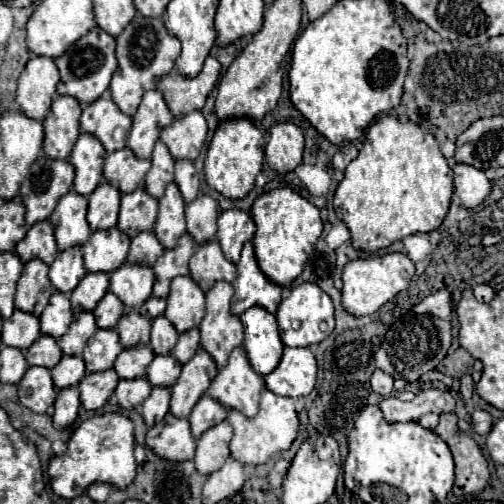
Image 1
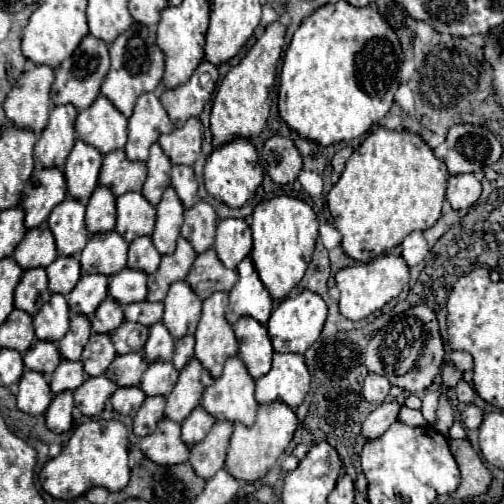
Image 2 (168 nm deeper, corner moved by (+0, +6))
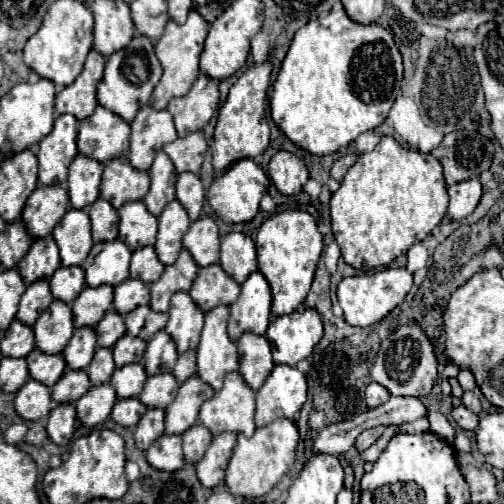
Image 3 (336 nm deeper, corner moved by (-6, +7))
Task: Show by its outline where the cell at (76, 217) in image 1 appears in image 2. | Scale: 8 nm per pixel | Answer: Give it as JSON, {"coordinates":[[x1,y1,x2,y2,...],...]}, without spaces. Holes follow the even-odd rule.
{"coordinates":[[66,198,52,210,48,226,54,234,58,256,66,258,70,254,80,254,84,250,90,238,90,232,84,224,84,210,86,204,74,198]]}

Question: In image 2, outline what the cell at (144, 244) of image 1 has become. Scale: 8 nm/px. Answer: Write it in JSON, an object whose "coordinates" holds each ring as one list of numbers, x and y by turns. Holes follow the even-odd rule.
{"coordinates":[[138,236,128,248,128,266,152,274,160,264,160,254,148,236]]}

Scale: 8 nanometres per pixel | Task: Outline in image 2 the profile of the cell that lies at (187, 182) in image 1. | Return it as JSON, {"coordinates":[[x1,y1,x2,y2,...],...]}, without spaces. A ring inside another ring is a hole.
{"coordinates":[[182,164,180,166,172,166,170,180,172,180,172,188,176,190,178,198,184,204,184,208,194,206,194,202,198,200,196,198,198,184,196,184,196,178,194,178,194,170,190,166,182,166]]}

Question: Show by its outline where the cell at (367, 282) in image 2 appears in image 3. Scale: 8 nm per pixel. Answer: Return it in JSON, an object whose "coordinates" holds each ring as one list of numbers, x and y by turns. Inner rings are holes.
{"coordinates":[[406,267,374,269,370,273,344,277,338,283,338,303,344,311,344,319,350,325,368,327,368,325,380,321,384,315,388,315,394,307,398,307,410,289,412,289,412,273]]}

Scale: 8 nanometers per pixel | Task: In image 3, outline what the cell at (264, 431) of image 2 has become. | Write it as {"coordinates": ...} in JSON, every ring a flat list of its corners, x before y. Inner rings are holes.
{"coordinates":[[286,417,276,419,270,425,258,427,252,437,246,437,240,433,230,465,226,469,224,483,228,485,228,489,232,489,234,495,242,495,242,497,266,495,294,463,296,445,298,445,298,427,292,419,286,419]]}

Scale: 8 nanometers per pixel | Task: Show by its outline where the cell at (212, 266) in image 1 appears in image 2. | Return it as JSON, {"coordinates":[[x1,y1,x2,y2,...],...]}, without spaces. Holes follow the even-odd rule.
{"coordinates":[[210,248,194,260,188,276,186,276,188,286,196,292,200,300,206,300,210,294,222,290,230,292,234,284,238,282,238,272,228,270,216,256,216,252]]}

